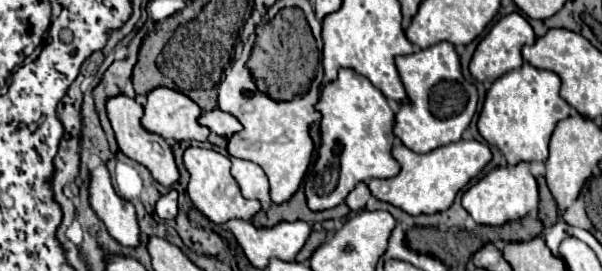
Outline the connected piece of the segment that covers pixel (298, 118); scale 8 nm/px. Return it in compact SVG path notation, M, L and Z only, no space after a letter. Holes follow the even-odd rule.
M246 59L232 61L224 69L220 85L218 85L217 101L220 111L232 113L244 125L244 131L234 135L228 141L228 153L232 157L246 159L246 161L260 165L266 177L270 179L270 199L274 203L286 203L286 199L290 199L298 191L308 171L308 165L312 161L314 141L310 137L310 125L314 121L320 121L322 117L316 111L316 103L320 97L324 71L319 65L316 79L312 81L308 95L288 101L288 103L276 103L254 87L254 79L244 67L244 63ZM246 91L256 91L256 93L246 97Z

